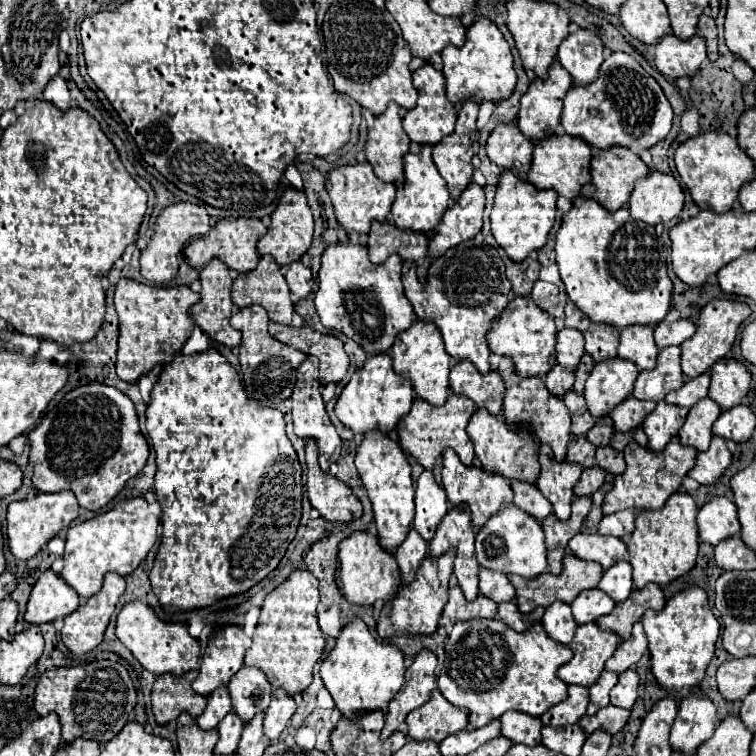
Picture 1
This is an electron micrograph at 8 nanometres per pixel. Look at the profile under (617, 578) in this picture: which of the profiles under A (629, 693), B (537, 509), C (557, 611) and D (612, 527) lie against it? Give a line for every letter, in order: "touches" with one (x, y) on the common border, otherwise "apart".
A: apart
B: apart
C: apart
D: apart

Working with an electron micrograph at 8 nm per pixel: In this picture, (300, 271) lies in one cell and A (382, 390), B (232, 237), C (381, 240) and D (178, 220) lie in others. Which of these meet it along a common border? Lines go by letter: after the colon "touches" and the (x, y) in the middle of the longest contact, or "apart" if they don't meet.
A: apart
B: apart
C: apart
D: apart

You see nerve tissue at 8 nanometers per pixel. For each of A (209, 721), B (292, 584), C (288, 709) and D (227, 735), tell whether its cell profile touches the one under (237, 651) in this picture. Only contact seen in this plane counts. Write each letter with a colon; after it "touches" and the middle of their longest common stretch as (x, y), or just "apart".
A: touches (216, 688)
B: touches (246, 651)
C: apart
D: apart

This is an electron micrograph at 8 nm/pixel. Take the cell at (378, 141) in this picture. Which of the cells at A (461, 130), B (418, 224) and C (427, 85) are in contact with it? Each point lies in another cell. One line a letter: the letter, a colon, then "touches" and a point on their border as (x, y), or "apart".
A: apart
B: touches (403, 163)
C: touches (404, 129)

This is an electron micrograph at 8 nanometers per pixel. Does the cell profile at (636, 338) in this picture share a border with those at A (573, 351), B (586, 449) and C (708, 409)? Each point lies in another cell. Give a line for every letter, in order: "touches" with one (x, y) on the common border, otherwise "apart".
A: apart
B: apart
C: apart

